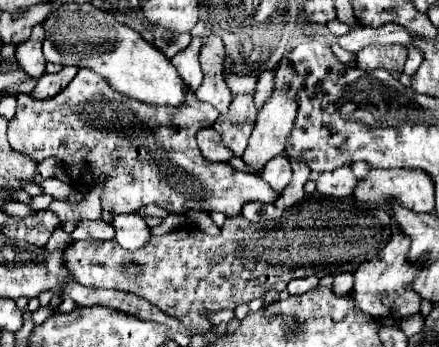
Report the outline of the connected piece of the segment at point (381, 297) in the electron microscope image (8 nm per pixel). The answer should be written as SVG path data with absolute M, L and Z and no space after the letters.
M394 228L388 244L384 250L368 262L362 262L354 272L354 298L362 312L370 316L394 316L404 318L408 314L420 312L422 298L414 292L412 282L416 280L420 268L418 264L408 260L410 252L410 238Z

